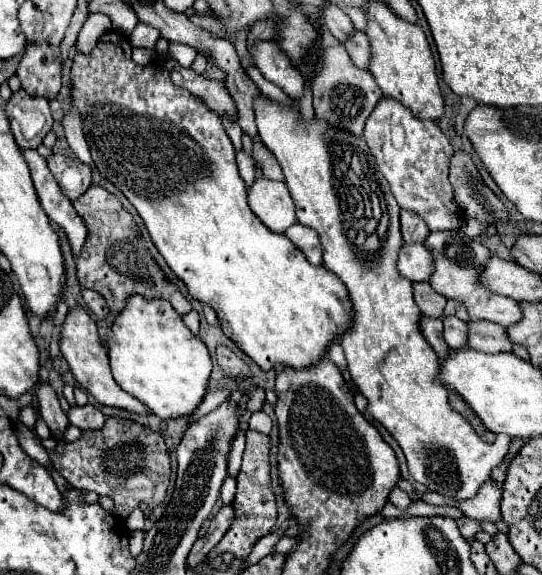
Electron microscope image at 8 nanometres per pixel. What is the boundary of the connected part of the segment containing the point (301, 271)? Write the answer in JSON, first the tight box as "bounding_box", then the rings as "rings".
{"bounding_box":[71,30,351,370],"rings":[[[109,30],[109,36],[103,34],[99,38],[99,42],[95,44],[95,48],[89,54],[77,52],[73,58],[73,68],[71,68],[71,108],[77,108],[83,120],[83,132],[93,156],[93,164],[99,170],[99,174],[107,180],[111,180],[123,194],[125,198],[135,206],[135,210],[139,212],[141,220],[145,222],[145,228],[153,240],[153,244],[157,246],[159,254],[165,258],[165,262],[169,264],[169,268],[175,272],[175,276],[187,286],[187,292],[215,308],[215,314],[219,316],[219,324],[223,328],[223,332],[235,342],[239,344],[239,348],[255,362],[259,364],[263,370],[269,370],[277,364],[283,366],[291,366],[291,368],[307,368],[313,364],[313,360],[319,360],[321,354],[325,354],[327,346],[331,344],[333,338],[337,338],[343,328],[347,326],[347,322],[351,320],[351,306],[349,306],[349,296],[347,296],[347,288],[341,280],[337,280],[335,274],[331,274],[329,270],[325,270],[323,266],[313,266],[305,260],[305,254],[285,236],[285,234],[277,234],[277,232],[269,232],[269,228],[265,228],[265,224],[261,224],[261,220],[257,220],[257,216],[253,216],[251,208],[247,206],[247,188],[245,182],[241,180],[239,170],[236,164],[236,152],[227,136],[227,132],[221,126],[221,118],[211,112],[205,106],[197,104],[197,98],[193,94],[189,94],[187,90],[175,88],[169,72],[163,68],[163,64],[155,62],[151,66],[137,66],[131,58],[131,44],[129,40],[115,32]]]}

